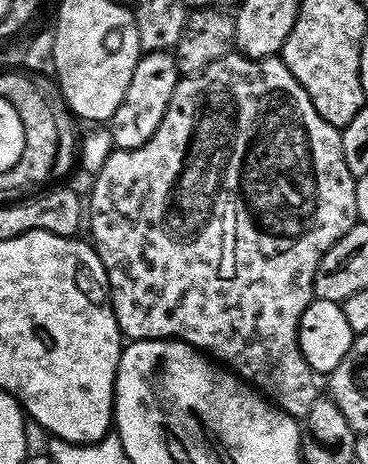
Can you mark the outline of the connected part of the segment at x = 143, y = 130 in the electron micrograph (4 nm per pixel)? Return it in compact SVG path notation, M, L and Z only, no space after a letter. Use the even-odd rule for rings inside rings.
M147 51L142 54L133 74L129 92L125 94L119 109L115 109L113 118L107 123L113 135L114 148L130 151L143 146L153 136L165 112L169 94L175 89L178 78L177 61L170 52Z

